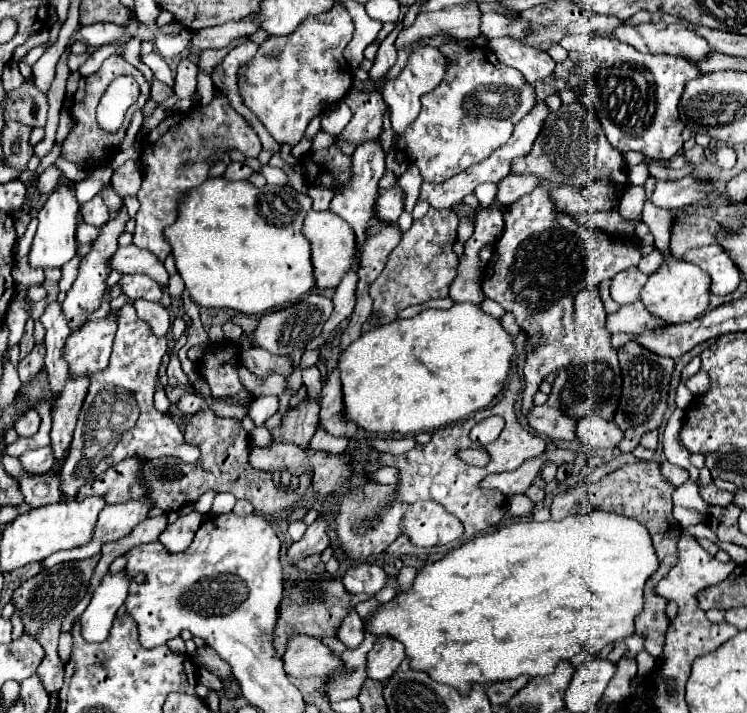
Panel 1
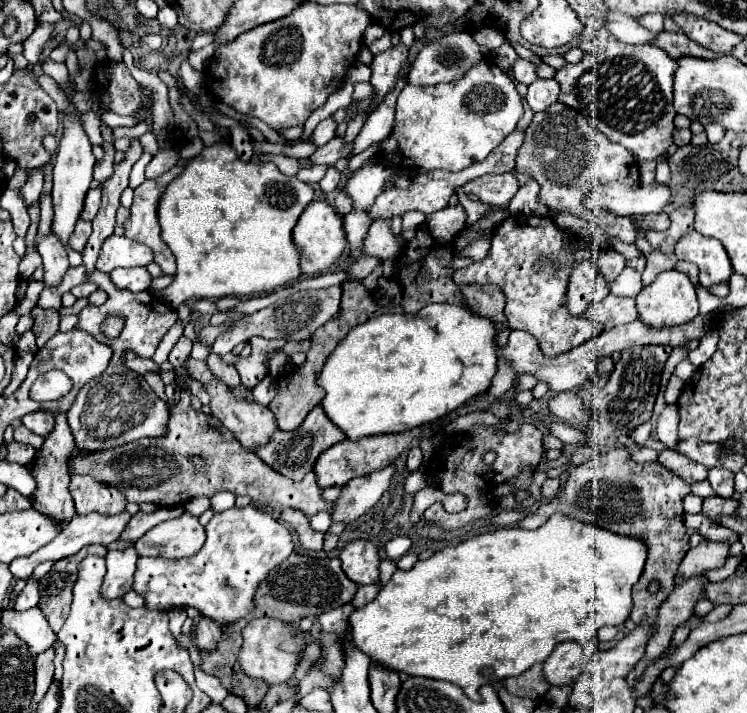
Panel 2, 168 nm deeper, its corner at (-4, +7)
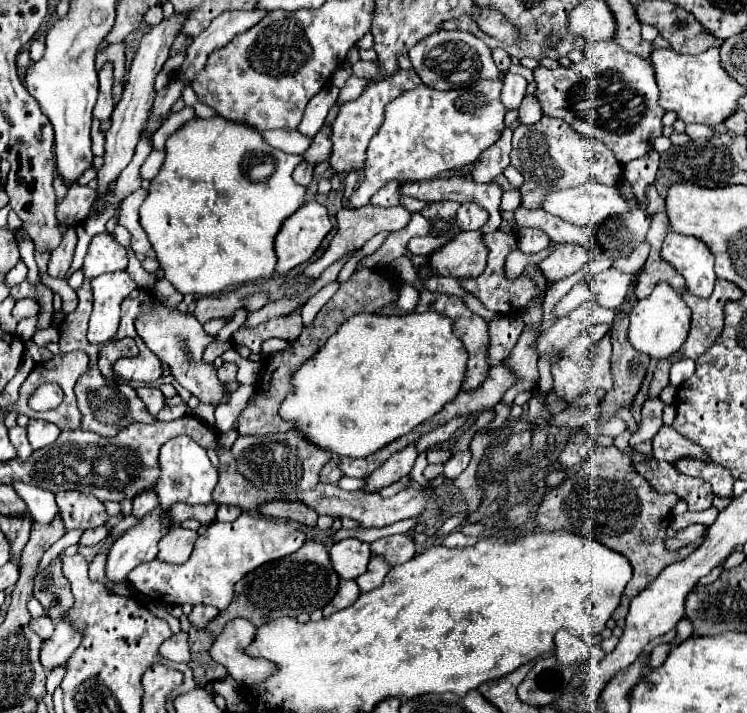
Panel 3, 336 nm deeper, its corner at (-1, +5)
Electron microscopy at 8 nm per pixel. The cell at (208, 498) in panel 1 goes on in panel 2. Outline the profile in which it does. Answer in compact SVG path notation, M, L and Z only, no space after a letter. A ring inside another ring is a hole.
M206 496L196 498L196 500L190 500L188 504L184 504L184 510L190 512L190 514L194 514L196 518L198 518L200 514L204 514L208 508L210 508L210 500L208 500Z

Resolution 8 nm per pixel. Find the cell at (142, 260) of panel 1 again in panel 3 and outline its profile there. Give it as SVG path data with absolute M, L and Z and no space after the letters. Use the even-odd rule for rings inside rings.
M103 232L97 234L87 250L85 262L83 262L83 274L85 278L97 278L105 272L117 272L125 270L129 262L129 252L125 246L121 246L111 234Z

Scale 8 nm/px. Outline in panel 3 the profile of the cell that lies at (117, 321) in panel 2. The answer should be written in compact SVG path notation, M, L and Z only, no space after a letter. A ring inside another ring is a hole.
M123 270L93 278L91 286L95 286L95 304L89 320L87 340L101 346L115 338L117 326L121 322L121 302L137 288L137 284L129 272Z

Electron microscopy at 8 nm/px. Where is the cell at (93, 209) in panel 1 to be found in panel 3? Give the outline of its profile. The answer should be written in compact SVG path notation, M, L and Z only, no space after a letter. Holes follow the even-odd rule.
M81 184L69 186L65 200L57 206L57 220L63 226L77 226L85 222L89 218L89 210L95 196L97 196L95 190L87 186L81 186Z

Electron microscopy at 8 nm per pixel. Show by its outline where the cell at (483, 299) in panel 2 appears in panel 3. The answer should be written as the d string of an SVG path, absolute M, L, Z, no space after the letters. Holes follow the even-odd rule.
M509 316L493 318L487 322L489 324L489 348L487 348L487 358L489 364L501 364L505 358L509 358L513 346L517 344L517 338L523 330L523 320L515 320Z

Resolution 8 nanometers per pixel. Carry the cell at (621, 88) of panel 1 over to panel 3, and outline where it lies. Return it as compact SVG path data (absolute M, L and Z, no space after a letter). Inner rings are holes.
M613 40L589 42L583 54L585 58L579 64L571 64L567 68L563 66L555 70L549 70L545 66L535 68L535 82L537 82L535 94L543 104L543 114L569 122L581 136L605 142L621 164L647 156L653 150L653 140L659 138L663 132L661 118L665 114L665 110L661 110L661 106L657 104L659 86L657 80L653 78L653 66L649 66L649 60L637 54L629 54L627 50L621 50L621 46Z

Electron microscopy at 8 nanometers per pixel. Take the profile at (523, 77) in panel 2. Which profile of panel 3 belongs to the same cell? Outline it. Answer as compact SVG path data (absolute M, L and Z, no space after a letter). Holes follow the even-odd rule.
M507 72L505 80L503 80L503 92L501 92L501 100L507 106L507 110L519 108L525 92L527 92L527 80L519 74Z

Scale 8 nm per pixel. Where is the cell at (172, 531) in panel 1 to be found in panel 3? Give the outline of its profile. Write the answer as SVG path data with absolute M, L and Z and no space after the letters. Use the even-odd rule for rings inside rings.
M181 526L169 528L165 538L161 538L159 542L157 560L169 564L185 564L193 552L197 536L199 536L197 530L187 530Z

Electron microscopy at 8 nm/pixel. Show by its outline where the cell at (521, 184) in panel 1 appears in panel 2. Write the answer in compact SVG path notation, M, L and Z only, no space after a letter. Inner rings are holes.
M512 172L508 174L488 174L480 176L476 180L470 180L462 186L456 188L456 194L468 194L468 196L478 196L482 202L492 204L492 206L508 206L512 196L518 192L518 180Z

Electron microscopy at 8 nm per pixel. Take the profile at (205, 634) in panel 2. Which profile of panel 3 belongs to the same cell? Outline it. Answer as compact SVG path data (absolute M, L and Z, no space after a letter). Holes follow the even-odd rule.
M199 604L199 606L195 606L195 608L193 608L193 612L189 614L189 622L201 630L201 626L207 626L213 618L217 618L217 614L219 614L219 610L217 610L217 608Z

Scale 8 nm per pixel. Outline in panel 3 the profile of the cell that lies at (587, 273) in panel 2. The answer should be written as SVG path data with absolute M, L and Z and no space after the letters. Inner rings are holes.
M557 244L555 252L549 258L545 258L539 266L541 266L547 282L555 284L563 278L569 278L577 270L585 268L587 262L589 262L587 248L575 246L575 244Z

